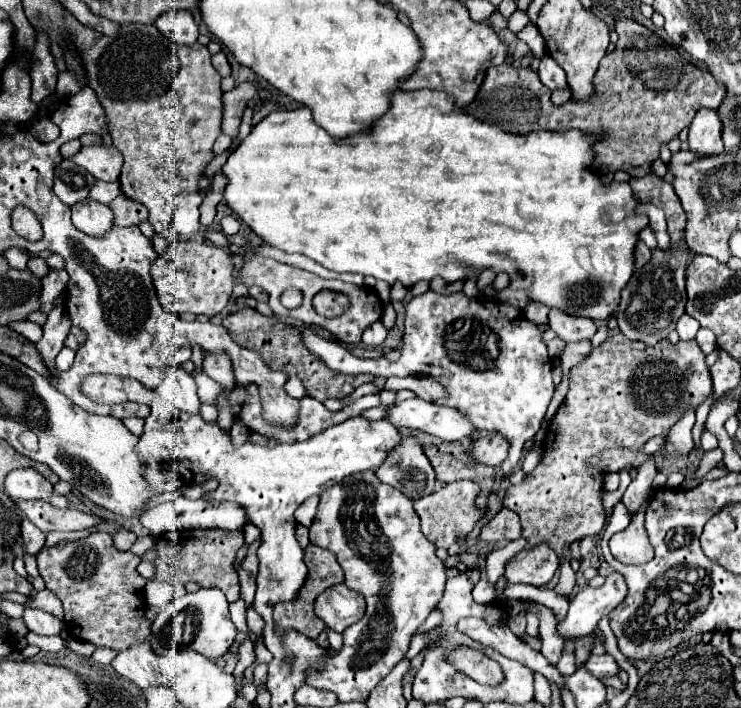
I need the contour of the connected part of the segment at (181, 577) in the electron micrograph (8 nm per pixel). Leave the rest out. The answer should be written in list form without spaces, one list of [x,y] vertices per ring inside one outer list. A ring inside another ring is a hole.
[[[189,530],[169,532],[155,542],[155,580],[161,582],[197,582],[203,588],[219,588],[229,602],[239,600],[239,580],[233,568],[235,554],[243,546],[243,534],[227,530]]]

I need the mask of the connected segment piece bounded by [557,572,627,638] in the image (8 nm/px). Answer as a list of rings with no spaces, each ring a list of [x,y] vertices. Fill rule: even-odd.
[[[611,572],[601,588],[585,588],[569,602],[567,618],[557,626],[563,638],[587,636],[597,628],[597,622],[609,616],[627,596],[625,578]]]

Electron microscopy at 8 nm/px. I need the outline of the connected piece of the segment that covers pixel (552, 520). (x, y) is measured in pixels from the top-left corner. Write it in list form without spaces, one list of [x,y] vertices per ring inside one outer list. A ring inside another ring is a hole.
[[[615,334],[605,340],[601,346],[593,348],[591,354],[571,370],[569,394],[559,406],[555,418],[549,424],[545,442],[543,442],[543,460],[541,464],[517,486],[509,486],[503,498],[503,508],[519,514],[523,526],[523,538],[527,538],[525,550],[533,550],[535,546],[547,542],[551,550],[561,560],[561,578],[557,584],[557,594],[567,596],[575,586],[575,572],[571,570],[571,550],[569,546],[585,536],[601,534],[607,524],[607,514],[603,508],[603,472],[585,468],[589,456],[607,448],[629,448],[641,450],[647,440],[653,436],[667,436],[669,426],[675,424],[675,418],[687,410],[687,406],[699,406],[713,390],[711,374],[705,364],[705,354],[699,346],[689,342],[671,344],[667,340],[659,342],[659,346],[645,346],[643,342],[631,342],[623,334]]]

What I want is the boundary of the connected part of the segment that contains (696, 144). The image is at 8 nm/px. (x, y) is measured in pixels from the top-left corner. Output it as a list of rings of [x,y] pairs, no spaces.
[[[701,110],[689,128],[689,150],[699,158],[711,154],[723,154],[721,122],[713,110]]]

